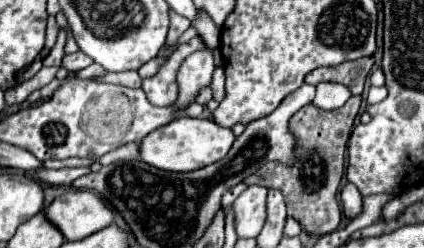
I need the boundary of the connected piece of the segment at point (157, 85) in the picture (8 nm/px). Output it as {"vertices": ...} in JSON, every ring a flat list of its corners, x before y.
{"vertices":[[196,34,188,44,182,44,176,48,176,52,172,56,168,56,168,60,160,66,158,74,144,78,142,80,142,88,148,96,148,100,154,106,170,106,172,102,176,102,178,98,178,88,176,88,176,70,182,64,182,60,196,52,196,50,204,50,204,38,200,34]]}

